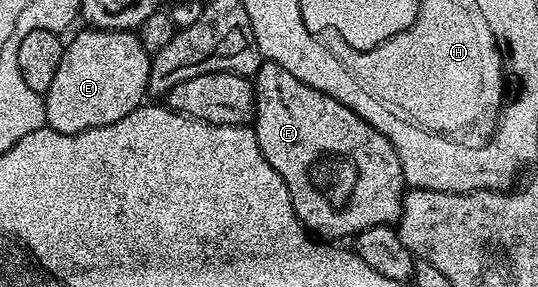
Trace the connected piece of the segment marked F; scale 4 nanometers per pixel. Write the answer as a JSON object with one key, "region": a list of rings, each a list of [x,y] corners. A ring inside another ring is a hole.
{"region":[[[264,61],[259,66],[259,70],[256,71],[253,78],[253,84],[255,86],[253,128],[257,135],[257,143],[261,147],[265,159],[269,159],[273,171],[277,171],[277,175],[281,175],[285,187],[289,187],[289,199],[293,203],[293,211],[307,230],[319,239],[339,239],[335,237],[348,236],[347,238],[350,238],[352,235],[365,231],[369,227],[377,227],[378,225],[394,226],[398,222],[403,210],[403,195],[405,192],[401,159],[397,159],[397,151],[393,147],[393,143],[385,135],[381,135],[381,131],[377,131],[372,125],[365,123],[365,119],[361,119],[352,109],[345,107],[345,103],[341,103],[305,83],[301,83],[296,77],[289,75],[289,71],[285,71],[285,67],[281,67],[272,61]]]}

